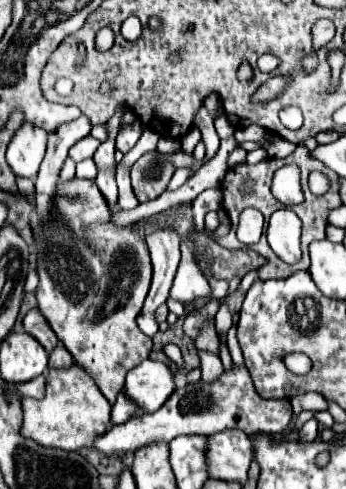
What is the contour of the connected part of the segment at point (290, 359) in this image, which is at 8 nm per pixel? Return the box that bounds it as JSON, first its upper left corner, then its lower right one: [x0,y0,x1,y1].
[284,353,312,370]

